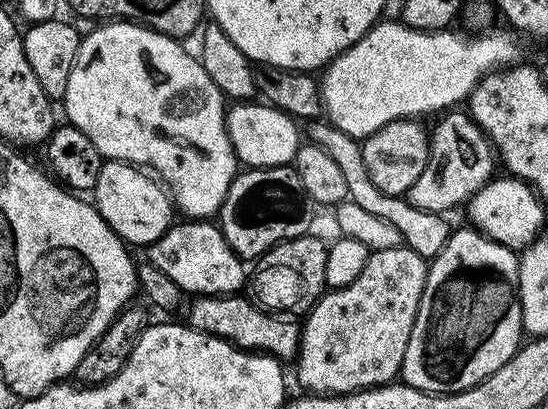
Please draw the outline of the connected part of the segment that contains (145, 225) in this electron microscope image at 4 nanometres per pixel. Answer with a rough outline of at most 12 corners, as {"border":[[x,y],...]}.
{"border":[[130,162],[101,165],[94,205],[121,241],[151,246],[169,191]]}

